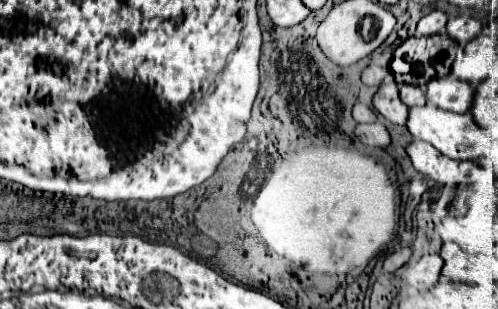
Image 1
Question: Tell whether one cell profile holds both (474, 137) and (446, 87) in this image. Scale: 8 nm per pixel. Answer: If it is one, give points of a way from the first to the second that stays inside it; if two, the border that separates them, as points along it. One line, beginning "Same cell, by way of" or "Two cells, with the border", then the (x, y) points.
Two cells, with the border (428, 103), (436, 105), (437, 108), (452, 113), (462, 114), (465, 112), (470, 112)

